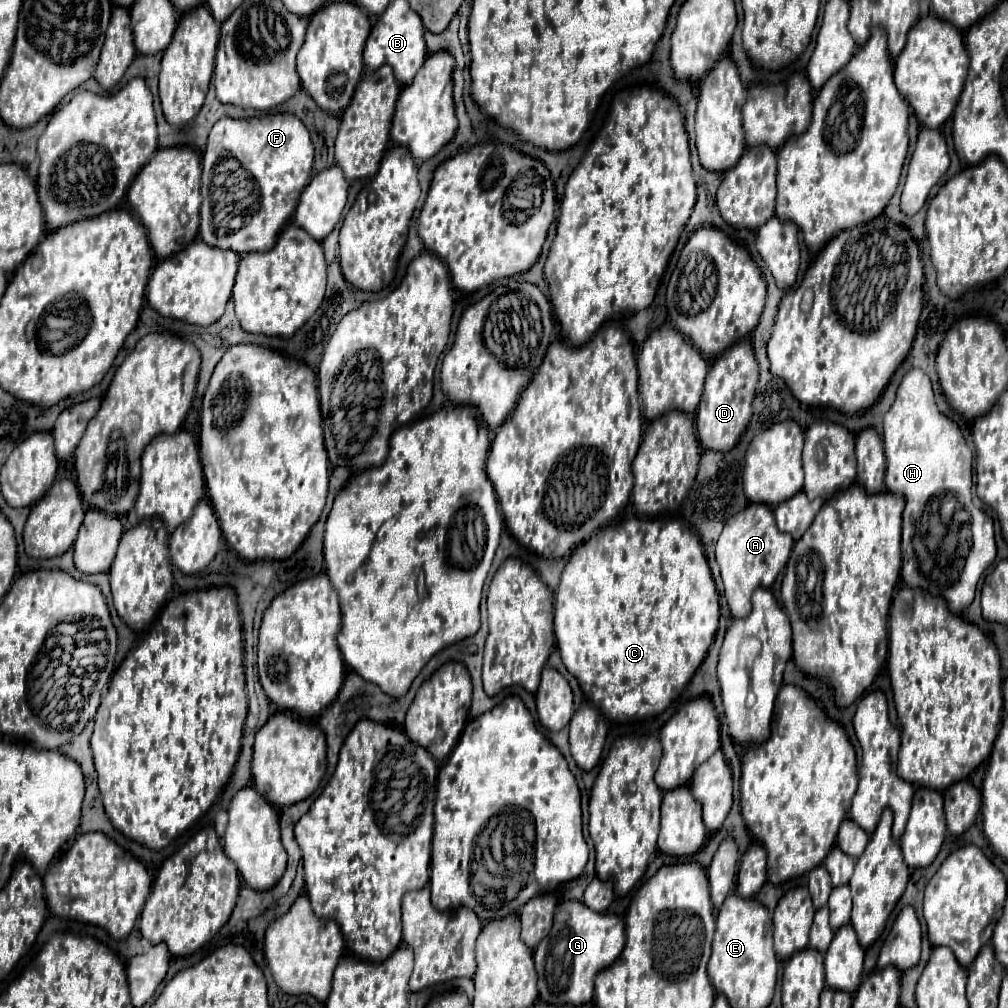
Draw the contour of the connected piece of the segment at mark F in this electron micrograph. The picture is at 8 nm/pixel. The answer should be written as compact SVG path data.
M280 112L280 114L272 114L272 116L264 116L264 118L246 118L246 120L220 118L214 124L214 128L210 130L206 152L202 156L202 208L200 208L200 236L202 236L202 240L208 246L216 246L222 250L234 250L238 254L248 254L254 250L270 250L270 246L274 246L280 230L284 228L284 224L290 220L304 186L310 182L312 160L314 160L314 146L312 146L310 134L308 134L306 126L302 124L302 120L298 116L294 116L292 112Z

